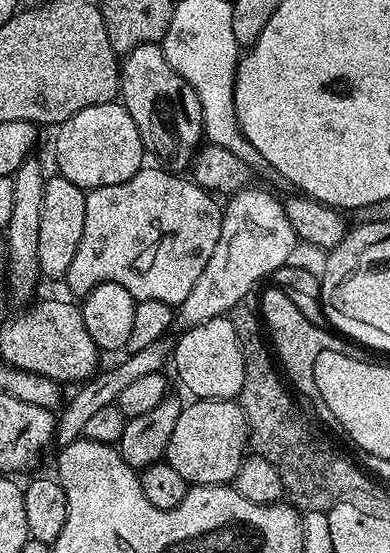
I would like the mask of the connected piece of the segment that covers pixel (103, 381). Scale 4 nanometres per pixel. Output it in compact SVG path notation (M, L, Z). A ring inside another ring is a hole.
M167 338L157 340L149 344L149 348L141 348L141 352L130 352L126 355L124 362L116 364L112 370L100 369L94 376L88 378L78 387L79 390L62 407L63 415L60 413L57 418L57 442L60 447L76 442L82 435L85 423L97 413L100 408L105 408L118 403L121 391L130 383L136 382L141 376L160 373L164 369L163 365L168 365L173 354L173 346ZM103 370L103 371L102 371Z

